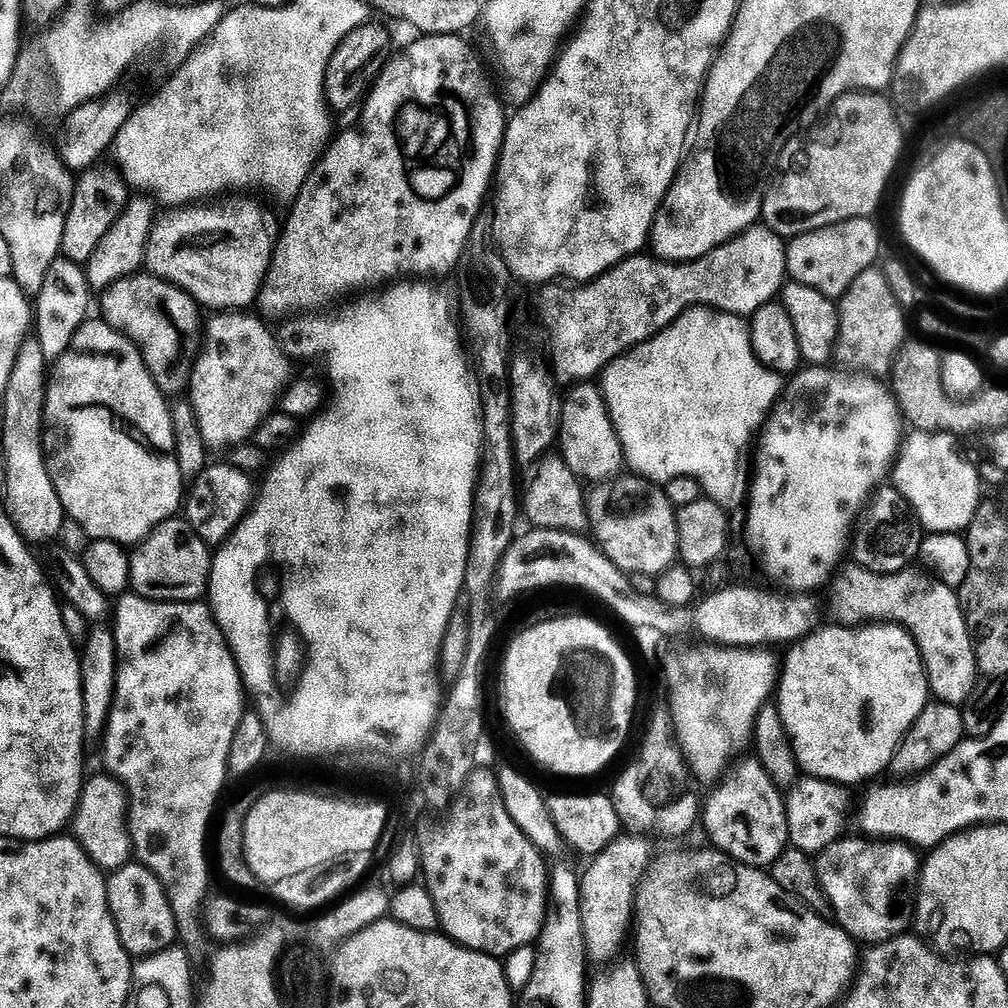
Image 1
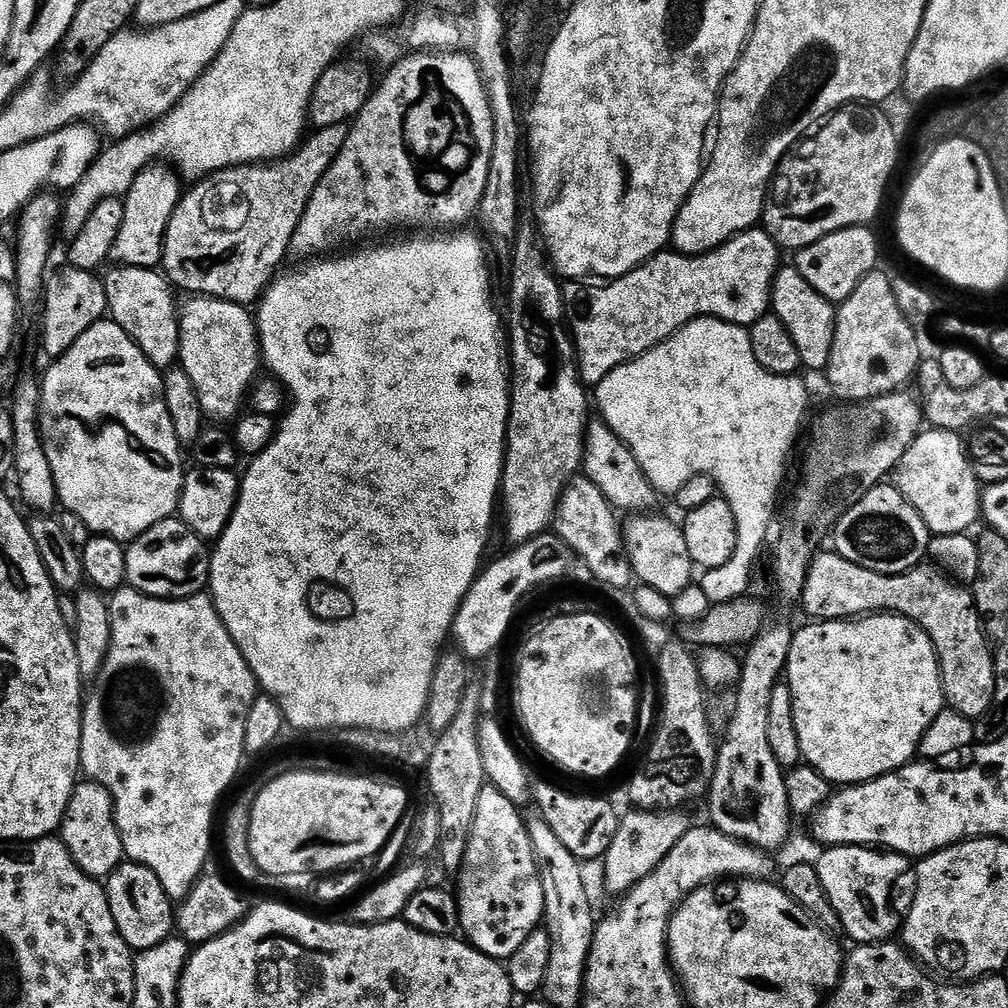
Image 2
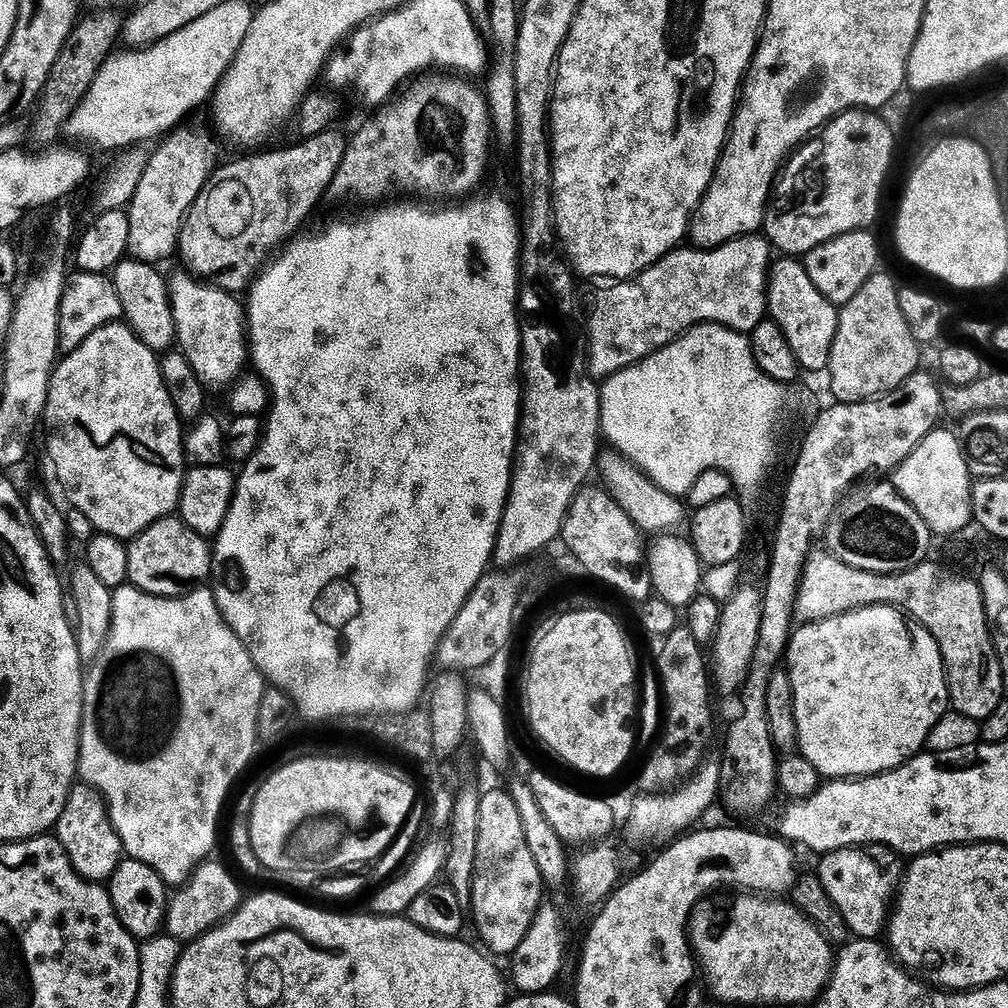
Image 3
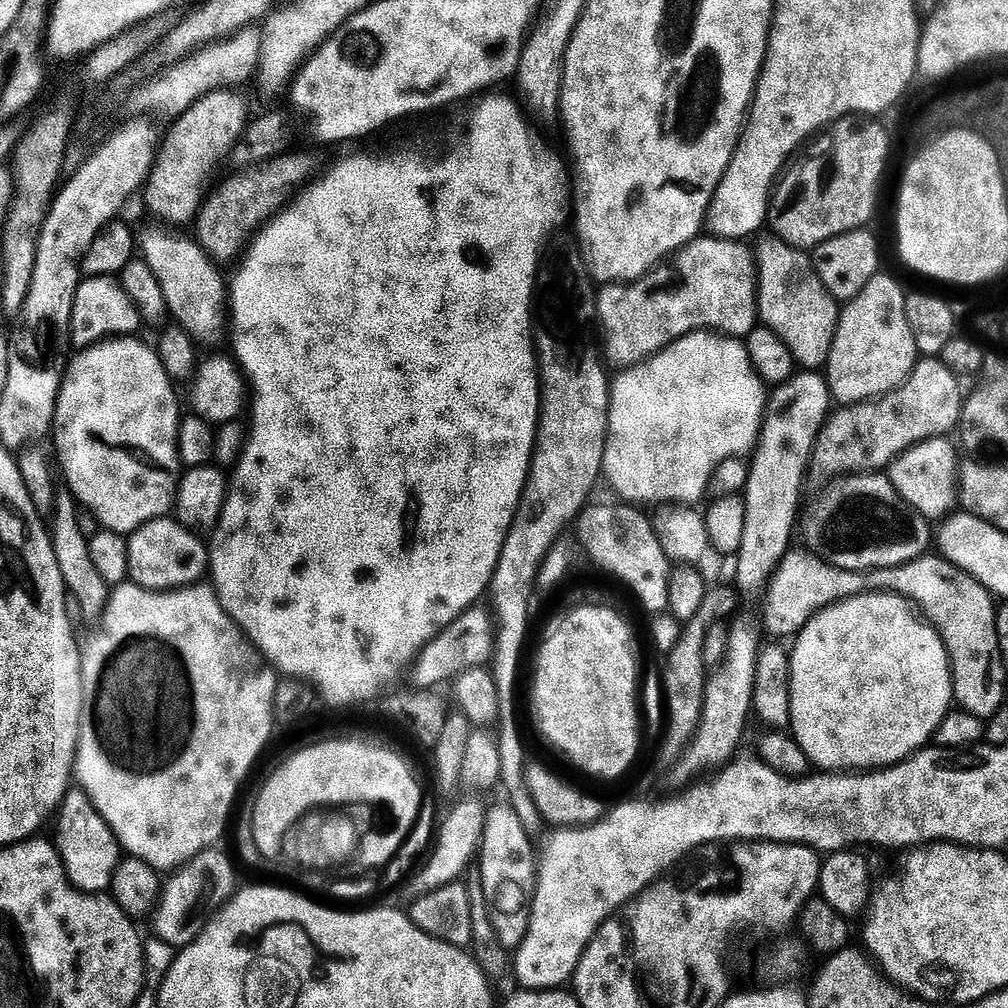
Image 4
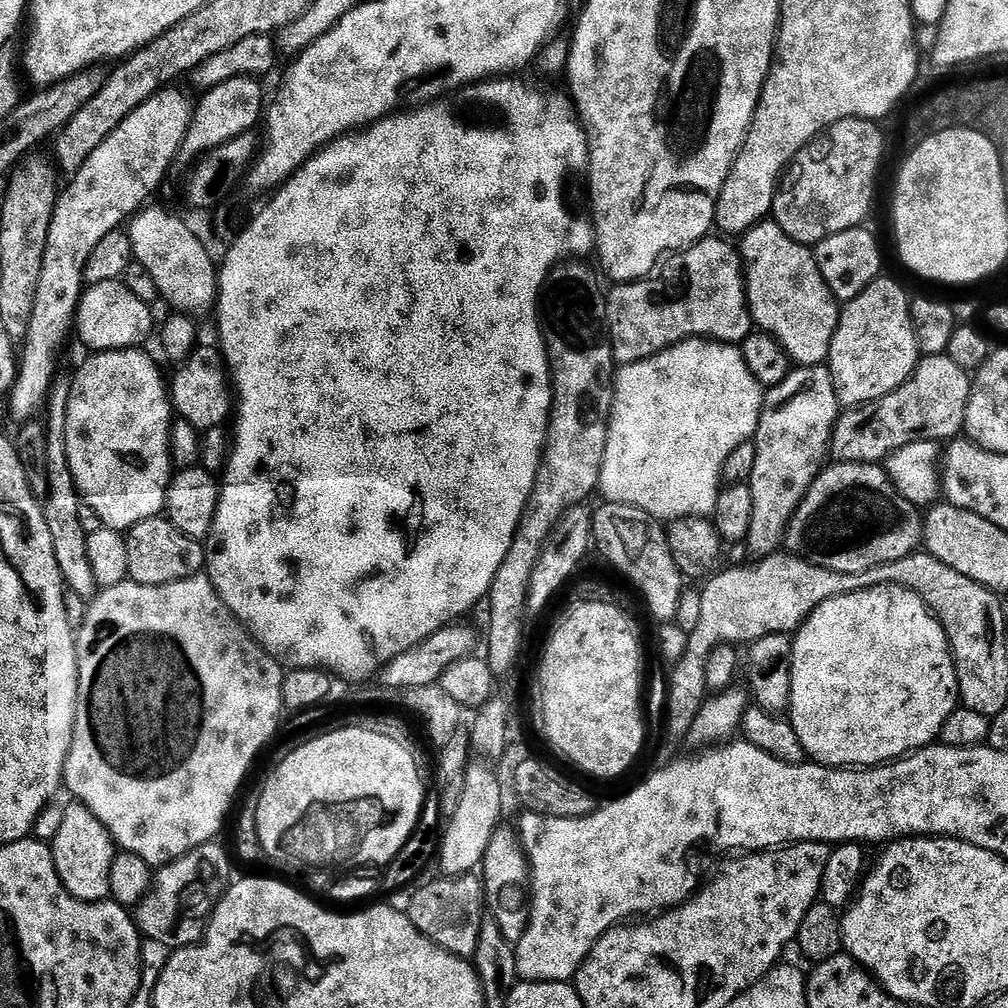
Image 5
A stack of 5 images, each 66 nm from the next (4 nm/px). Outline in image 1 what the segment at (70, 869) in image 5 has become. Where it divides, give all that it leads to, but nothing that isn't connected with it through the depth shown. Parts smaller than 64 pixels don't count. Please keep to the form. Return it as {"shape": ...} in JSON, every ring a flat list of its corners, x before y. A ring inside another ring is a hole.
{"shape":[[111,774,89,775,80,792,80,803,71,821,74,838,84,847,84,853,96,863,97,868,111,874,124,868,133,859,132,835,128,833,128,793,123,784]]}

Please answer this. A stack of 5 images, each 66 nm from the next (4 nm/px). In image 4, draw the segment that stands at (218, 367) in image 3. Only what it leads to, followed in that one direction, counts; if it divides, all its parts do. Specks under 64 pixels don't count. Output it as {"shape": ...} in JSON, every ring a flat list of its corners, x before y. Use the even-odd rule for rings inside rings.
{"shape":[[156,232,142,240,142,258,154,270,158,286,166,298,168,316,179,327,185,328,197,345,220,344,226,340,226,325,230,320,230,288,226,276,195,239,163,236],[225,328,225,332,224,332]]}

